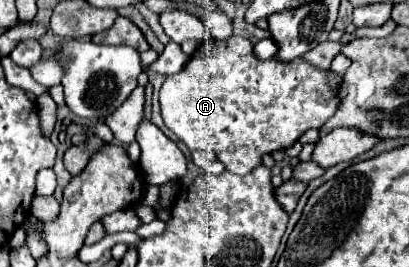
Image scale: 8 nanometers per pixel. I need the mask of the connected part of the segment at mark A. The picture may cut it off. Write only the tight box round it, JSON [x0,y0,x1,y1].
[159,37,341,175]

